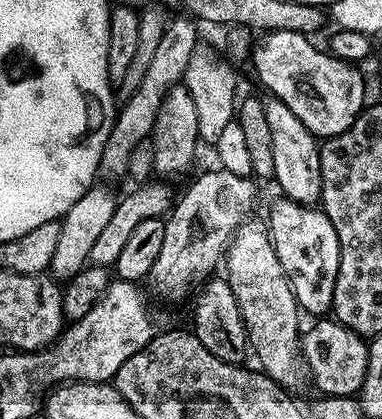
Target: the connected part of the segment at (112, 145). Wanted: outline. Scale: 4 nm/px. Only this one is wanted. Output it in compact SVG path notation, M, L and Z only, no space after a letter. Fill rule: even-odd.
M175 16L168 21L165 32L161 36L161 44L157 44L157 52L149 63L149 73L137 89L122 103L121 109L116 113L115 123L109 132L109 140L105 144L105 152L101 152L99 161L99 174L107 178L123 178L129 168L129 155L133 148L141 144L141 140L151 138L157 114L161 112L161 104L175 86L184 81L189 60L195 56L195 47L200 45L200 27L190 17Z

